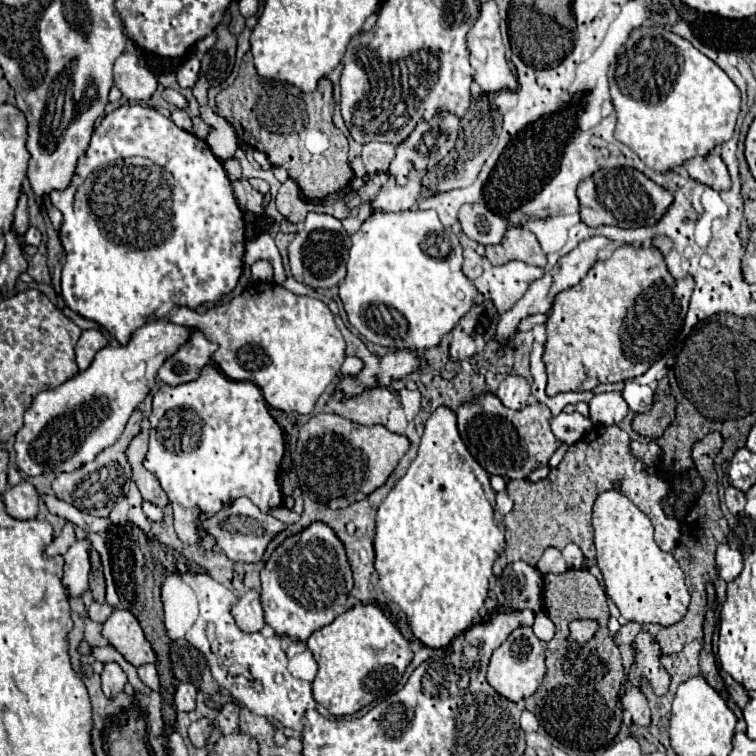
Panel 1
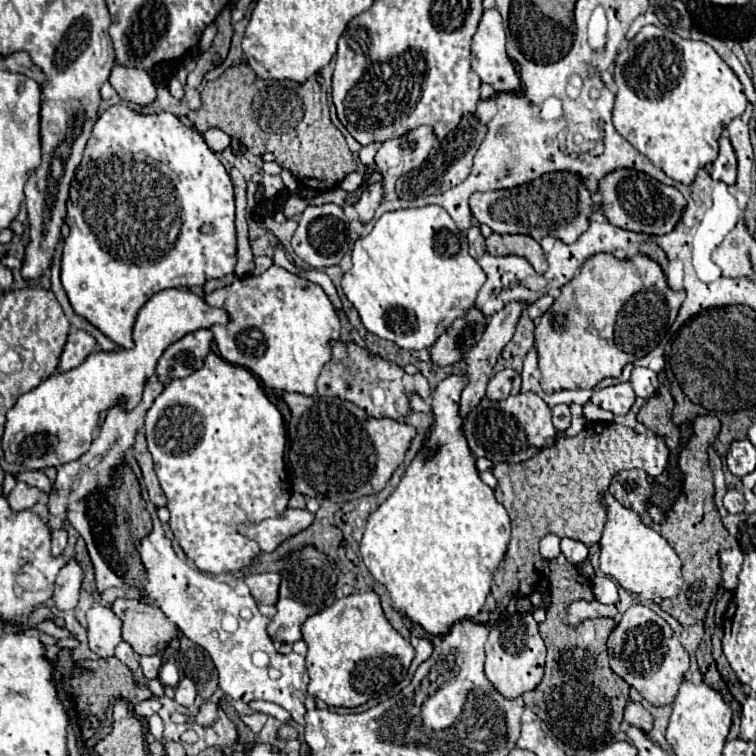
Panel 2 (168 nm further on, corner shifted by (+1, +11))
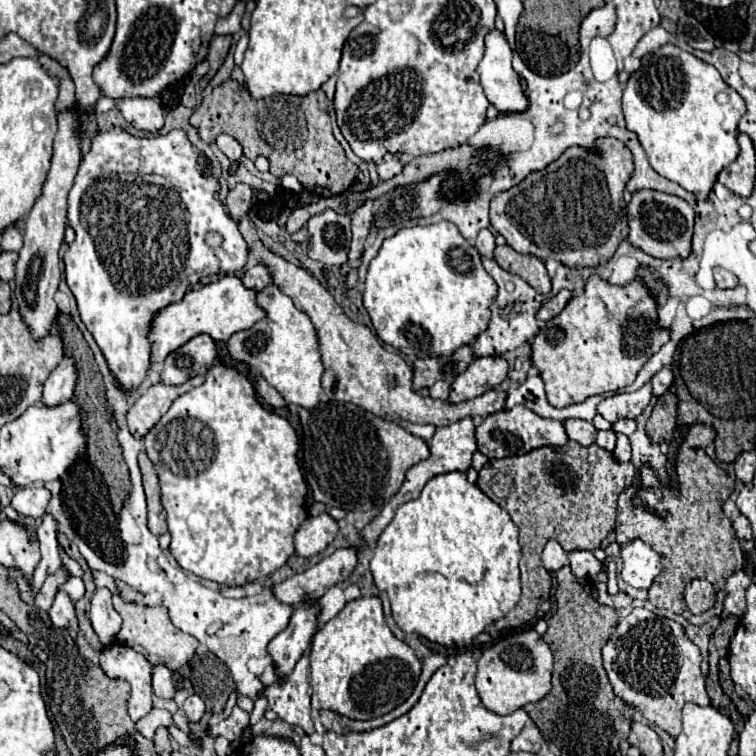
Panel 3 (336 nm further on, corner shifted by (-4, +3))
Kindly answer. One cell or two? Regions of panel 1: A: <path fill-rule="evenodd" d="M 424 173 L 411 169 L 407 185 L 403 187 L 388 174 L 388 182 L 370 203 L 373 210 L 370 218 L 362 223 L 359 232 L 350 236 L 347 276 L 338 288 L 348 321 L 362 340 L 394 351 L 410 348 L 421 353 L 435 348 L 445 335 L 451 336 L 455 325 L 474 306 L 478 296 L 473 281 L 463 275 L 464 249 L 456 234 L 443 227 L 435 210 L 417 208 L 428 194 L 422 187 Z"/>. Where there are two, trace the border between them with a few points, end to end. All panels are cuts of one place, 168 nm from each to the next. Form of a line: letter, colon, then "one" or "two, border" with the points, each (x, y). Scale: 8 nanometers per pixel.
A: two, border (416, 208), (396, 212), (384, 211), (382, 209), (375, 209), (373, 211)

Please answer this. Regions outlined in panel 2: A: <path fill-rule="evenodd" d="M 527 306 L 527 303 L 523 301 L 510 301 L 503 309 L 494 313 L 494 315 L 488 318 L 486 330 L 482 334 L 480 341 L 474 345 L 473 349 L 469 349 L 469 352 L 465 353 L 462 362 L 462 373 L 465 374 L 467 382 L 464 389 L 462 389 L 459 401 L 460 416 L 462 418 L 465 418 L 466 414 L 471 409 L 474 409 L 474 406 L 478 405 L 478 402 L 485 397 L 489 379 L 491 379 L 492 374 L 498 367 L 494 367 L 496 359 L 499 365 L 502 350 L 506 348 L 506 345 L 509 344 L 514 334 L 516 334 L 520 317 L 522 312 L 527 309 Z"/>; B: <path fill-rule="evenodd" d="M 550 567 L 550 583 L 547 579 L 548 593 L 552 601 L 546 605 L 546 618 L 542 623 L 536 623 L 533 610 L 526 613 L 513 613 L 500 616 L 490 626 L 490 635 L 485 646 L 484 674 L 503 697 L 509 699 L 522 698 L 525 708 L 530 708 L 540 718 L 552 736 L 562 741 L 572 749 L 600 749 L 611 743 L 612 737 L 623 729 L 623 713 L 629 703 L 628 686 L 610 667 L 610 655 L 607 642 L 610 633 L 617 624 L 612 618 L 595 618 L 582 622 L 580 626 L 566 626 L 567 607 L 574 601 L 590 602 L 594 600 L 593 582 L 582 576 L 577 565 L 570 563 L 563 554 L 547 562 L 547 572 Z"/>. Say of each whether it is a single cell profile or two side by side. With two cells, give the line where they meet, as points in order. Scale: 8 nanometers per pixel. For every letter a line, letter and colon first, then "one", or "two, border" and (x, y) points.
A: one
B: two, border (539, 624), (538, 632), (546, 647), (544, 669), (537, 684), (521, 697)

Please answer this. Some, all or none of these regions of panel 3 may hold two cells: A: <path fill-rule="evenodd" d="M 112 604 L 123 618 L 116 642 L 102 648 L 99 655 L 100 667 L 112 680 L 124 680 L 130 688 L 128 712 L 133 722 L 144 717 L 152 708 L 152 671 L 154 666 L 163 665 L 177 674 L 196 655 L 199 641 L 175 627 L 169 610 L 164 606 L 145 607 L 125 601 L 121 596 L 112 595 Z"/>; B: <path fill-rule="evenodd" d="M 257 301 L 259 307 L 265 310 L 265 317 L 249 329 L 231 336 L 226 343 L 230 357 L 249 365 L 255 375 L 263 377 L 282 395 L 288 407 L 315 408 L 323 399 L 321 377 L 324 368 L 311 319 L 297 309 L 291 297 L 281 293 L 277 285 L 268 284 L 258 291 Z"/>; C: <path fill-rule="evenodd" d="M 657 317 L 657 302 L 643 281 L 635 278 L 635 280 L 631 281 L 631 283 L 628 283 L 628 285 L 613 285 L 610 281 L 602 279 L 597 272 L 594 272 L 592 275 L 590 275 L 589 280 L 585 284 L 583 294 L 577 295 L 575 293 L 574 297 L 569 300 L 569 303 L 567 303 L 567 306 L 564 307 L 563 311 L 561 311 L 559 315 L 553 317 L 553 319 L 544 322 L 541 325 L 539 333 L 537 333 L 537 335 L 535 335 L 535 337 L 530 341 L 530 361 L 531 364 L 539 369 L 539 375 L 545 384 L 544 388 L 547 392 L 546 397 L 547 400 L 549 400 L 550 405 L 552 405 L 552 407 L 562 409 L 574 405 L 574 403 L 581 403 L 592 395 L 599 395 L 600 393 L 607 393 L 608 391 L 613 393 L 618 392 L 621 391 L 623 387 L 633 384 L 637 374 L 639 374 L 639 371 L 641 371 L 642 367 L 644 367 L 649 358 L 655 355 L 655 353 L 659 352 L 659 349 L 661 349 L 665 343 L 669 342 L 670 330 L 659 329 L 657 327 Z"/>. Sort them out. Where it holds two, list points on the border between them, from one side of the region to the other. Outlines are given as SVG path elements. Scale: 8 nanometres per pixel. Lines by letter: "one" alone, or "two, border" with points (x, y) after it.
A: two, border (117, 641), (127, 644), (139, 652), (153, 666)
B: one
C: one

